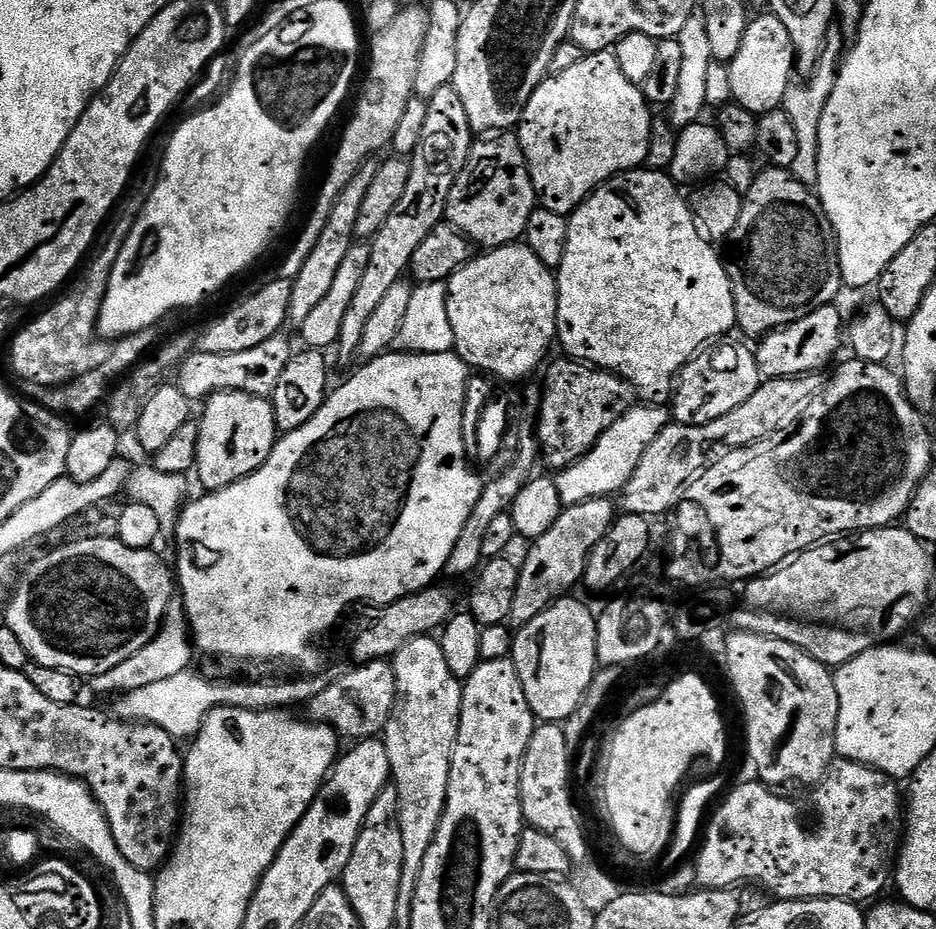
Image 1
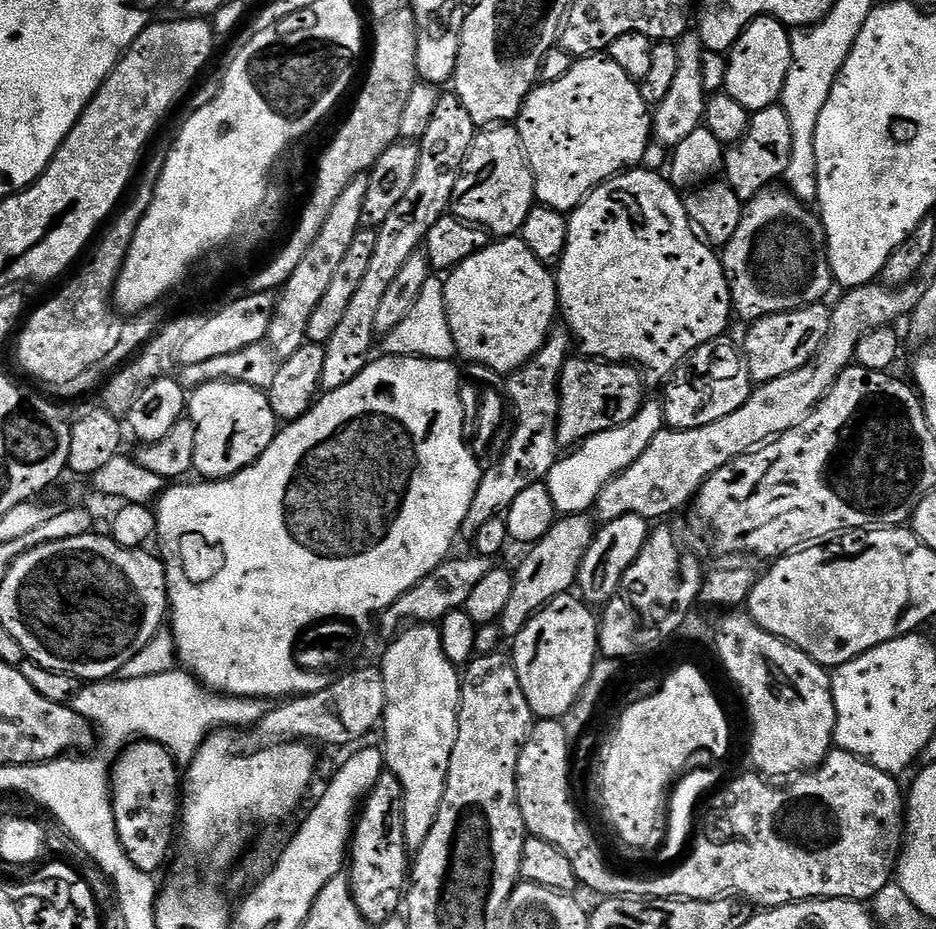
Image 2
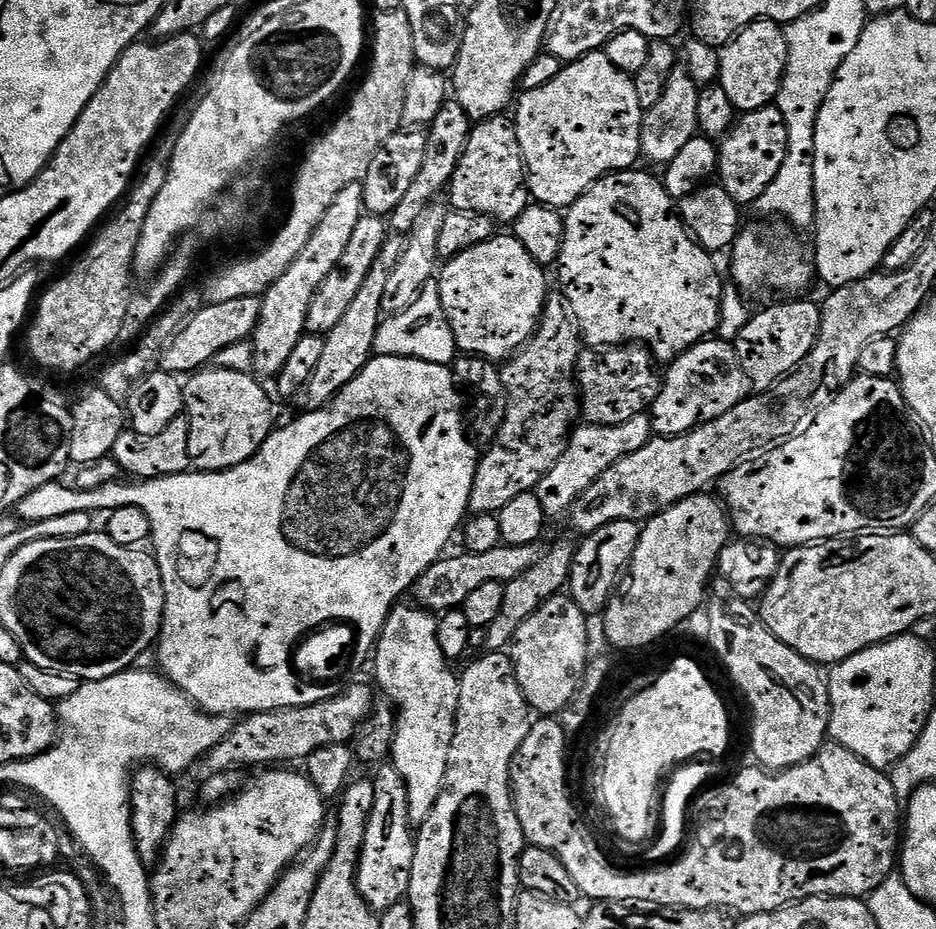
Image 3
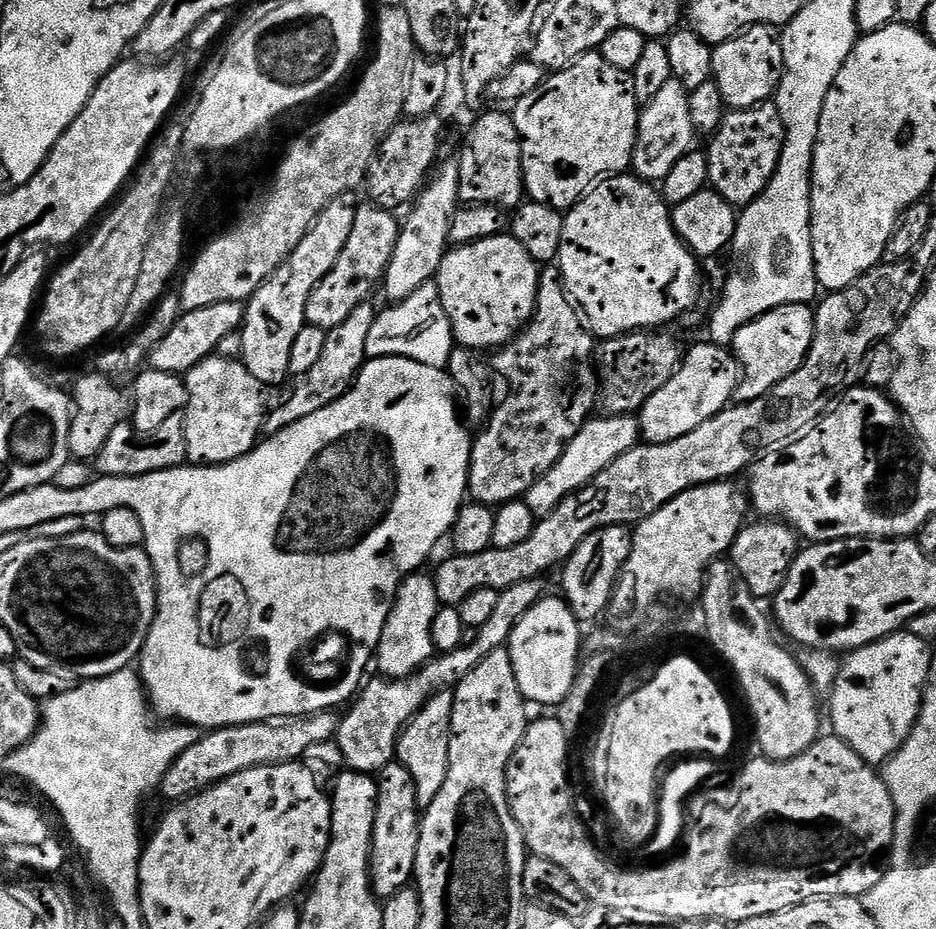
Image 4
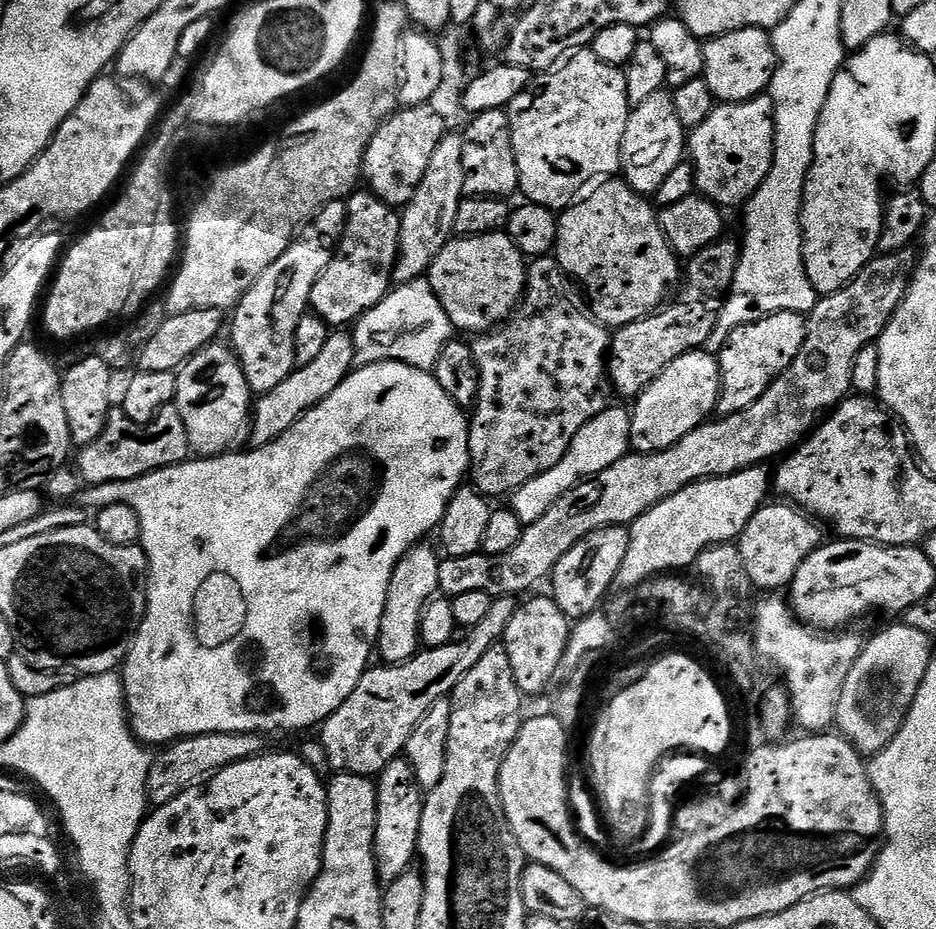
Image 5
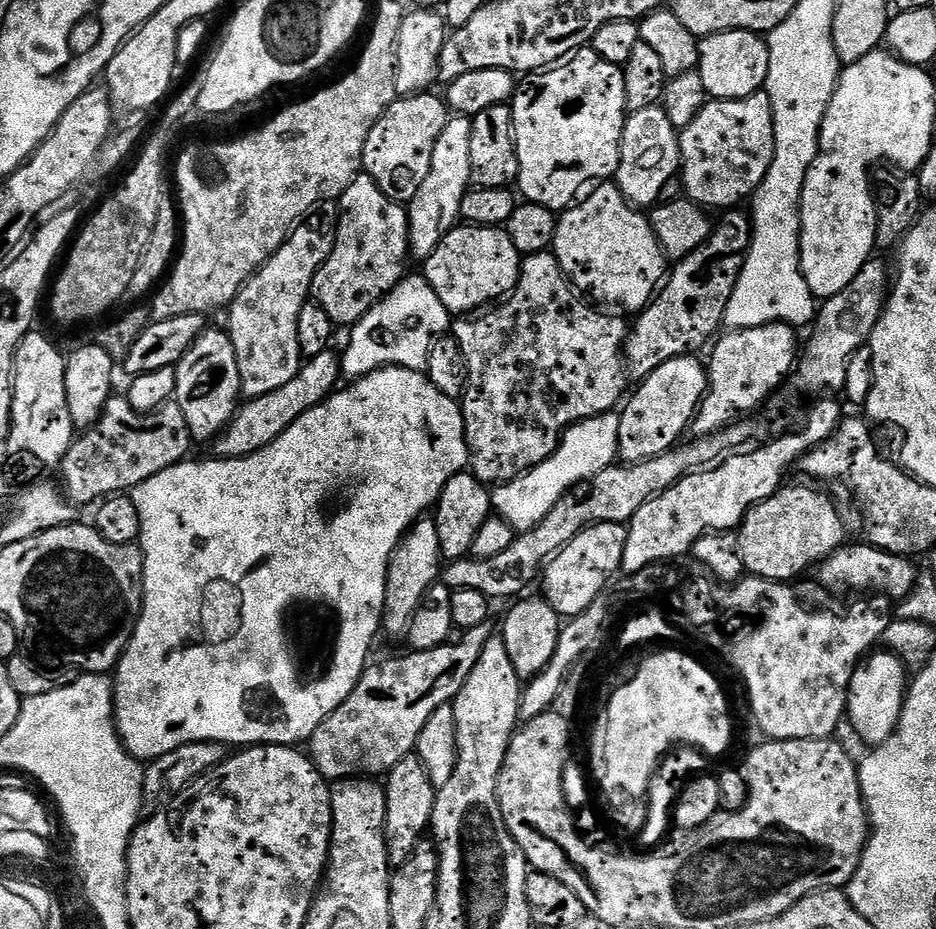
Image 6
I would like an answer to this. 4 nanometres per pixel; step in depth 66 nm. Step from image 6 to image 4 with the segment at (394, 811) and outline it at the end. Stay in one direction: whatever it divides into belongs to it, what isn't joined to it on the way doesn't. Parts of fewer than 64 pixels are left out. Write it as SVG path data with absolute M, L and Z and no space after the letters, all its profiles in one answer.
M398 762L387 764L378 774L378 783L380 789L372 835L372 890L381 901L386 901L398 894L398 890L413 883L422 812L418 802L418 786L406 766Z

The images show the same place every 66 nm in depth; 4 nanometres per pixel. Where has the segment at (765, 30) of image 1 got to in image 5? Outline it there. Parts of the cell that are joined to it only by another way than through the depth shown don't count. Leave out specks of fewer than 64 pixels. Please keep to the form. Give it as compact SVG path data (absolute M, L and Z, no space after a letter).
M743 28L713 36L704 44L703 79L716 95L717 101L737 104L743 100L753 100L769 91L772 75L776 69L776 51L771 35L762 28Z

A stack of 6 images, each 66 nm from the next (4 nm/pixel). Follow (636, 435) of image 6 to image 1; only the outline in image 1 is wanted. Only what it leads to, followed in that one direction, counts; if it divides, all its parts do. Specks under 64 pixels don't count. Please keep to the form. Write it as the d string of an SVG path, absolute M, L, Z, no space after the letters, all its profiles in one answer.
M716 342L696 353L694 359L682 369L674 381L670 401L670 416L677 424L706 426L730 410L738 410L754 390L758 390L762 377L758 370L755 351L744 344Z

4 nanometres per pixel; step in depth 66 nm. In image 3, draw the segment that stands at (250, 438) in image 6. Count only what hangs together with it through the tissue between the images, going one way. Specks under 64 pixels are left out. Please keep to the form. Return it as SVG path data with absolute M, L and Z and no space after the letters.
M455 102L444 104L442 110L438 110L438 118L434 118L434 122L428 125L426 158L422 158L422 170L418 174L418 178L414 178L410 190L402 197L402 202L398 202L398 206L394 206L390 217L391 235L400 237L398 240L389 238L385 242L378 262L374 262L374 270L370 270L366 282L362 282L362 287L358 289L354 303L347 308L346 315L338 321L338 326L334 326L334 330L330 330L324 336L322 362L318 362L314 374L310 374L307 389L294 398L294 404L297 404L300 410L323 408L325 404L331 404L334 397L366 367L369 360L373 359L374 338L384 316L382 289L386 286L386 281L390 279L394 266L398 266L398 258L402 258L404 240L400 238L407 238L411 234L414 230L414 222L418 222L418 218L422 218L425 210L439 197L436 195L440 191L441 195L451 185L452 175L462 158L468 135L472 133L473 127L473 121L469 120L466 110L462 110L462 106Z

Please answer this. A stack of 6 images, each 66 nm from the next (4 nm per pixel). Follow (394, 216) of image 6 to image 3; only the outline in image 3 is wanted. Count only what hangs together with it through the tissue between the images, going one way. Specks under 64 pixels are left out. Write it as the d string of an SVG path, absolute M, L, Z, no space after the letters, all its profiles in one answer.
M364 215L358 218L358 227L354 229L350 243L346 245L346 250L342 254L342 259L338 266L318 286L318 294L310 301L310 310L306 310L306 329L312 334L326 334L338 326L338 321L346 315L348 307L354 303L354 298L358 295L358 289L362 287L362 282L370 275L370 270L374 270L374 262L378 262L380 251L384 249L384 244L390 238L390 228L383 216Z

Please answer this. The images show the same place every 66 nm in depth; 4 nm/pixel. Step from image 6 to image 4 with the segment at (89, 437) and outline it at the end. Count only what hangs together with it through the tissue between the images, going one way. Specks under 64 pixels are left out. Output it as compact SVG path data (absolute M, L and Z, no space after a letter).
M178 411L170 414L170 418L166 418L158 430L143 432L131 422L121 422L114 426L114 434L106 438L106 446L102 446L94 464L101 476L145 476L151 472L181 467L187 458L186 422L183 411Z

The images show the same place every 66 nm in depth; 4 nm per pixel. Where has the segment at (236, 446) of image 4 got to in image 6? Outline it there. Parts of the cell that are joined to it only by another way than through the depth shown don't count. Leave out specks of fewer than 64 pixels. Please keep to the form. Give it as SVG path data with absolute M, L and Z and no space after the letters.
M209 327L186 350L186 354L174 365L176 370L176 395L182 414L186 414L186 426L193 441L211 442L231 422L242 400L238 358L234 354L234 342L227 331Z

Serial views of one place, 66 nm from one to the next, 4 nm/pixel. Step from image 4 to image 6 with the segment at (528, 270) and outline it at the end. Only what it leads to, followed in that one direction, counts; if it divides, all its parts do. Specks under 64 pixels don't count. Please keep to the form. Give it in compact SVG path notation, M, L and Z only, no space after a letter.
M457 226L450 234L446 234L446 238L442 238L438 250L434 250L434 254L430 254L430 258L423 261L422 275L428 279L430 286L434 286L434 294L442 298L442 306L446 306L449 314L476 314L512 295L516 283L520 281L521 263L520 252L514 242L510 242L503 227Z

